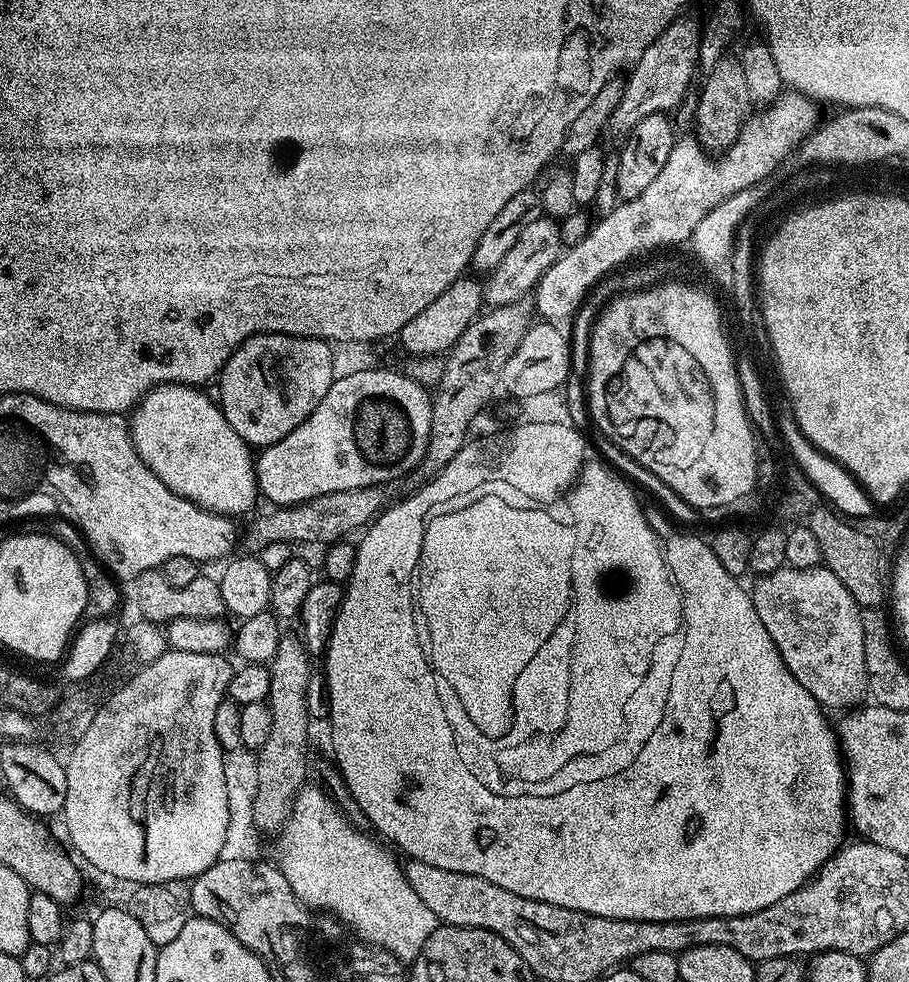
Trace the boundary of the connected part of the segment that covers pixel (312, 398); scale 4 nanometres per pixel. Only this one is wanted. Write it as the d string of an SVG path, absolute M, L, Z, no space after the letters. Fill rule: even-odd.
M263 332L242 342L242 346L230 354L218 377L220 411L250 446L267 446L286 438L286 434L308 419L318 402L326 398L324 388L312 388L312 372L316 372L316 364L320 364L320 368L328 364L333 345L326 340L296 336L296 352L300 352L300 372L296 372L296 360L288 360L288 352L280 352L278 335Z

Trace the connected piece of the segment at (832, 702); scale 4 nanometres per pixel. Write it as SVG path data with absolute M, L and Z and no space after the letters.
M785 566L755 582L757 584L750 588L754 610L758 610L758 618L762 618L762 626L766 626L766 634L770 634L790 674L794 674L800 685L810 690L812 697L825 709L855 709L863 701L860 699L868 696L868 675L860 621L862 609L854 602L850 590L846 590L836 575L823 566L806 570Z

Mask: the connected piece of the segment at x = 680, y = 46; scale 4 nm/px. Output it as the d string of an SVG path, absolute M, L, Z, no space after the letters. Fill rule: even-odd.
M684 18L666 29L652 45L641 54L639 60L631 65L627 73L628 80L623 81L624 89L618 106L610 114L606 128L609 133L627 137L638 122L652 114L671 113L671 108L684 96L692 74L698 70L698 50L700 49L700 32L692 24L687 24Z

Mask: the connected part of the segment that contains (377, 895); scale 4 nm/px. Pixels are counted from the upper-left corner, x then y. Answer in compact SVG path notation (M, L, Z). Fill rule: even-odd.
M305 786L300 789L300 796L292 808L292 816L282 829L278 867L284 873L286 882L290 882L296 897L309 908L323 910L339 918L349 929L354 930L355 935L394 953L401 962L416 960L422 946L426 946L426 938L430 938L438 926L435 914L422 903L418 894L414 894L410 882L406 882L401 861L396 861L383 843L375 844L366 833L360 832L364 830L353 825L336 801L317 788Z

